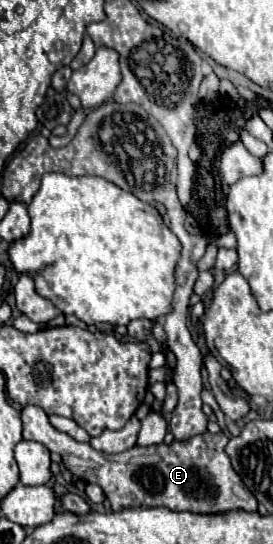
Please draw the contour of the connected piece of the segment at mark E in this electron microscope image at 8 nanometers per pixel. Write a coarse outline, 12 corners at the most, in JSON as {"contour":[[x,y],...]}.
{"contour":[[22,409],[24,439],[62,455],[114,511],[256,511],[224,433],[108,455]]}

